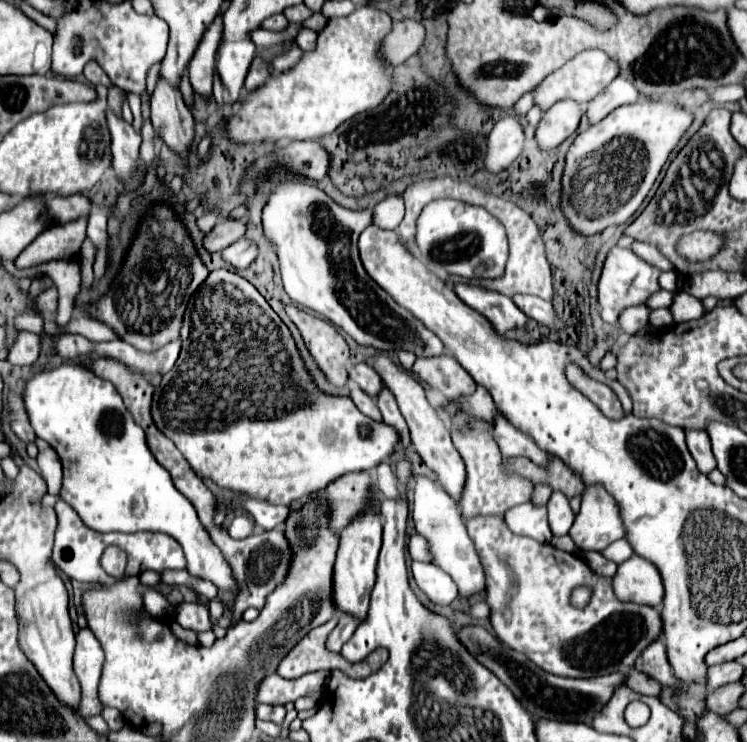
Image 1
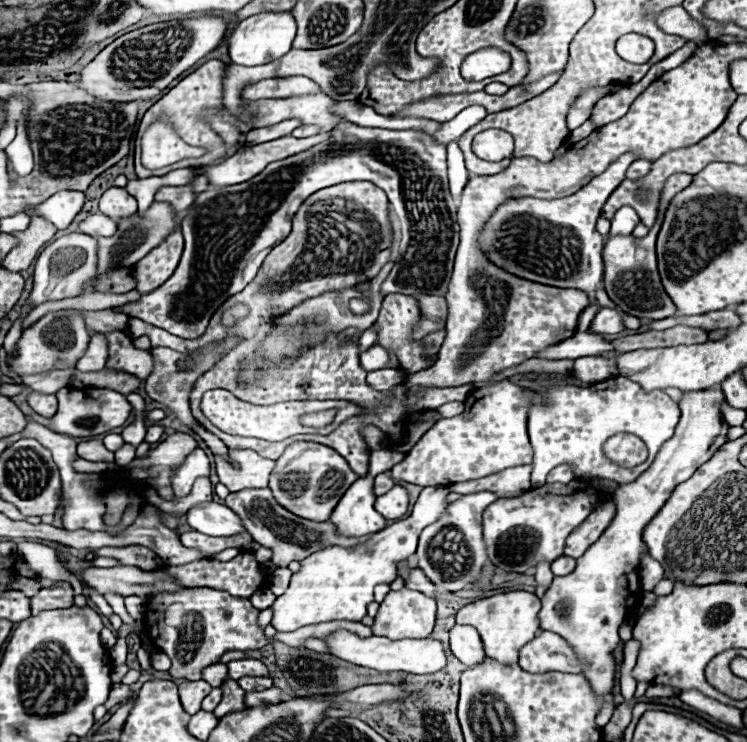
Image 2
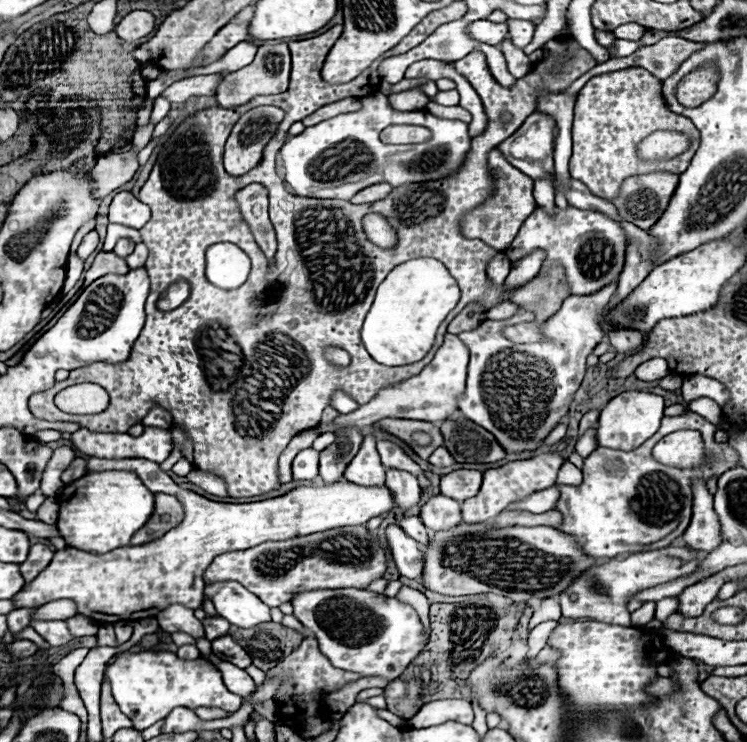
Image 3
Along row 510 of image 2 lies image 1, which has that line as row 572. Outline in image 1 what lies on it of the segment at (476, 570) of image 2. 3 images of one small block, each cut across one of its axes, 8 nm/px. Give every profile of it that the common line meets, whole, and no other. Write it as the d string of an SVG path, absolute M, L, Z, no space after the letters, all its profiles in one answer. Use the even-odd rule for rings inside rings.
M424 476L416 478L414 486L414 506L412 506L412 518L416 532L428 540L428 550L432 554L432 564L442 568L452 576L452 580L458 586L458 594L462 598L472 598L484 590L484 570L480 564L480 558L474 550L474 542L470 540L466 526L462 524L460 510L454 504L454 500L444 492L444 488Z

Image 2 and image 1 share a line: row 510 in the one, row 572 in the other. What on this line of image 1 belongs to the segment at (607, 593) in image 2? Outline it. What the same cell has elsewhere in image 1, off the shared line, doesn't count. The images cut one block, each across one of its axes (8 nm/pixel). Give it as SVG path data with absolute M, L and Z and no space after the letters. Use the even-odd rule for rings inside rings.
M636 554L618 566L618 572L612 578L612 588L618 600L650 604L652 608L660 608L664 596L662 578L656 566Z

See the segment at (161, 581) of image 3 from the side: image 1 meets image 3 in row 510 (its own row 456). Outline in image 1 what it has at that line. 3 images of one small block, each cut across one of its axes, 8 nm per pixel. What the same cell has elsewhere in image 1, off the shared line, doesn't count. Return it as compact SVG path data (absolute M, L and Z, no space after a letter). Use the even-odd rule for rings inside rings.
M214 270L208 274L208 278L202 282L202 288L198 288L198 292L194 292L194 296L188 300L180 334L182 334L180 356L178 356L174 368L162 376L162 384L158 384L158 388L154 390L152 420L158 426L158 430L176 444L176 448L182 452L182 456L188 460L188 464L192 466L192 470L198 476L210 478L220 488L240 492L246 498L256 498L256 500L266 500L270 504L286 506L292 500L300 500L300 498L308 496L310 492L324 488L334 478L338 478L346 472L372 470L382 460L390 458L390 454L394 452L394 444L398 442L398 432L392 426L388 426L384 422L376 422L376 420L364 416L362 412L358 412L358 408L350 400L350 396L328 396L328 394L322 394L312 384L312 376L308 374L308 370L304 366L304 360L296 348L296 342L294 342L288 326L270 308L270 304L264 300L264 296L248 280L240 278L238 274L228 272L228 270Z

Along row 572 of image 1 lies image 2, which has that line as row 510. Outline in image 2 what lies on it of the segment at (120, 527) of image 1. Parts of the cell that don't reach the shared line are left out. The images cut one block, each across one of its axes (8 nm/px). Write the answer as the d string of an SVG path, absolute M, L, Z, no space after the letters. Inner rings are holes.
M210 502L204 506L192 508L186 516L188 516L188 524L194 530L208 534L208 536L236 536L236 534L246 532L236 512L232 512L224 504Z

